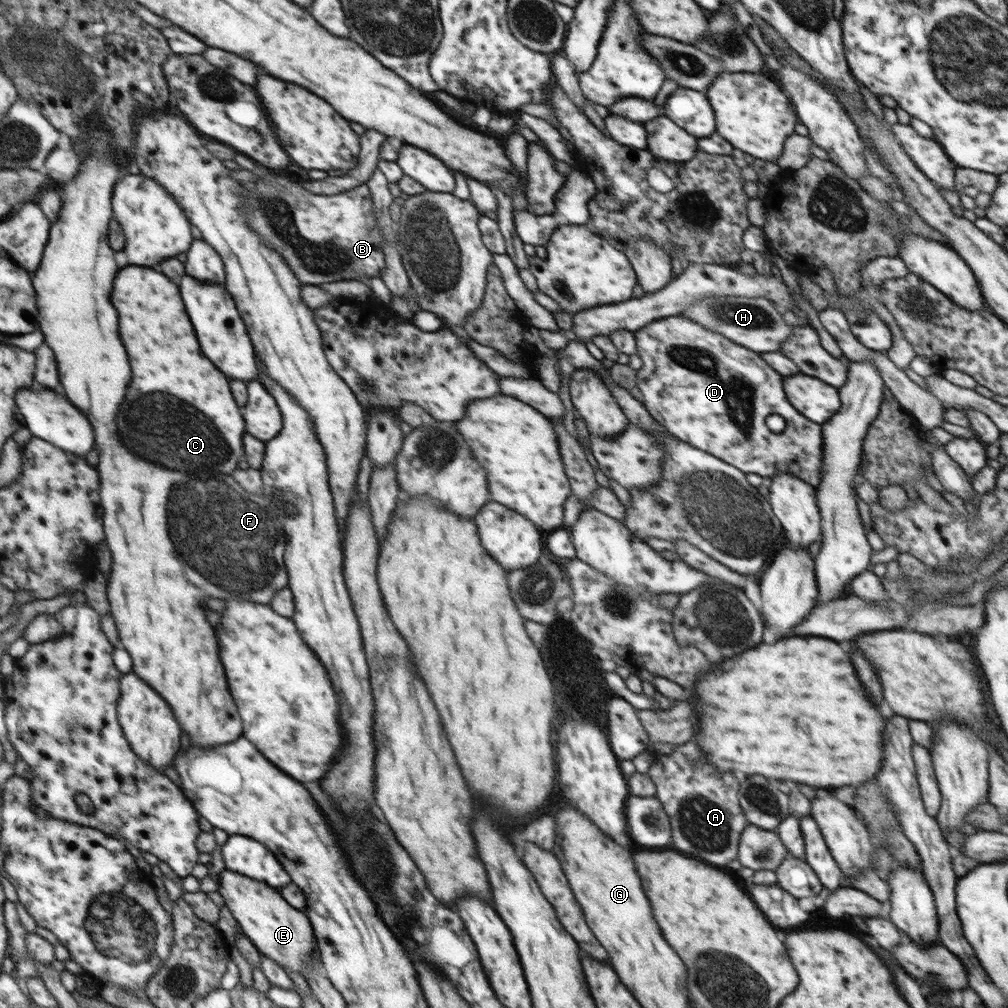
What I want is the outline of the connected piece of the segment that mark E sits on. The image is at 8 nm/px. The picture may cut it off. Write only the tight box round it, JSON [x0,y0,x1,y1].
[218,869,317,974]

